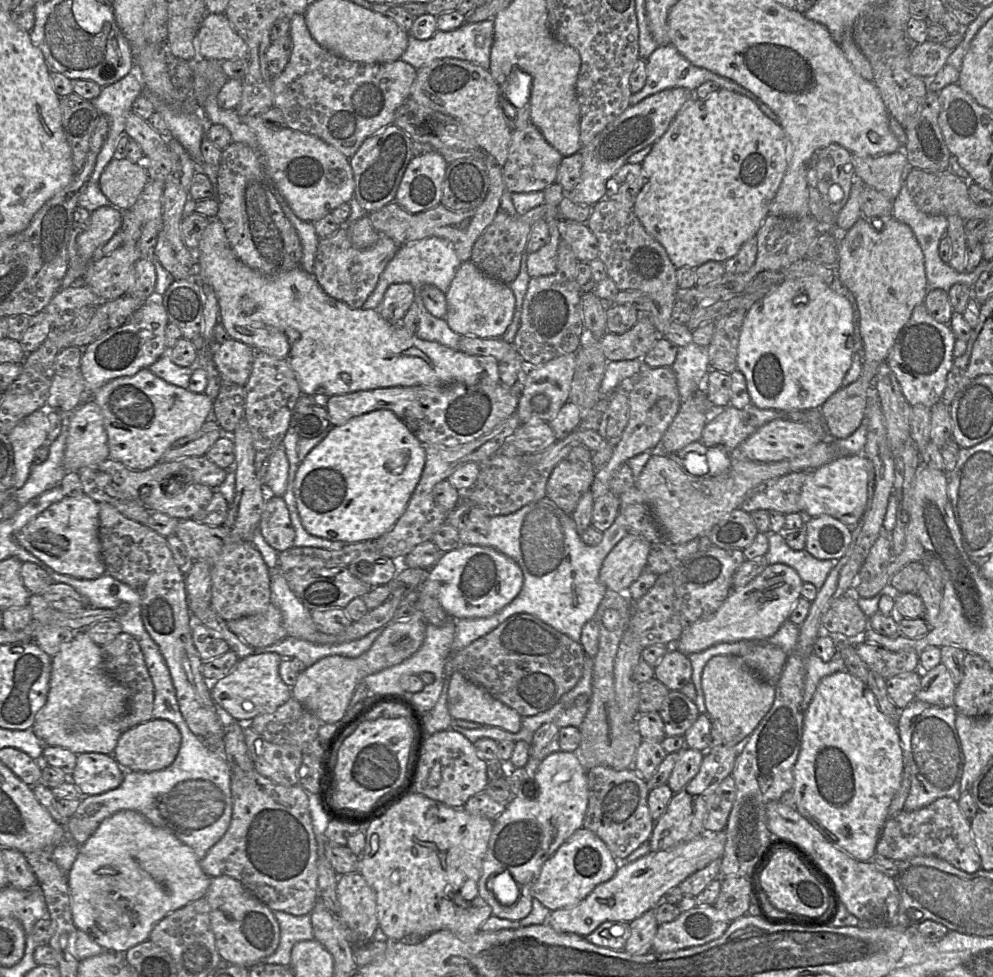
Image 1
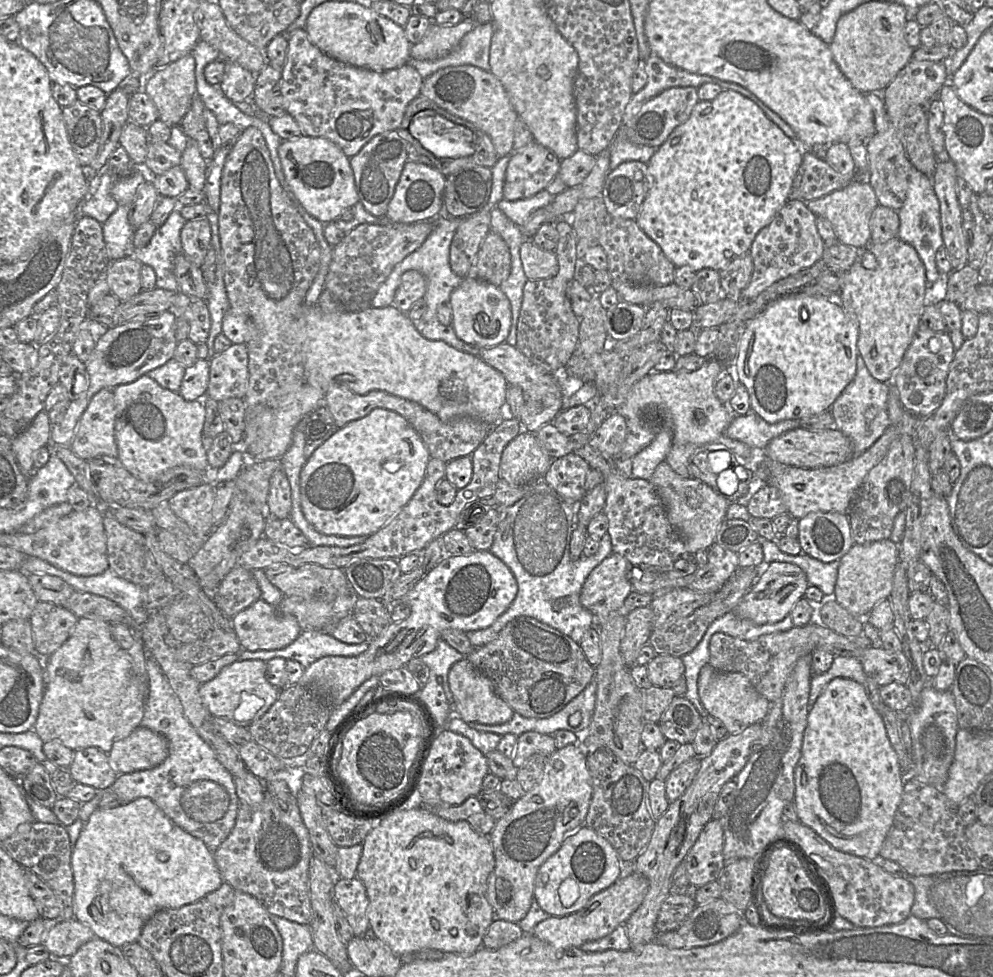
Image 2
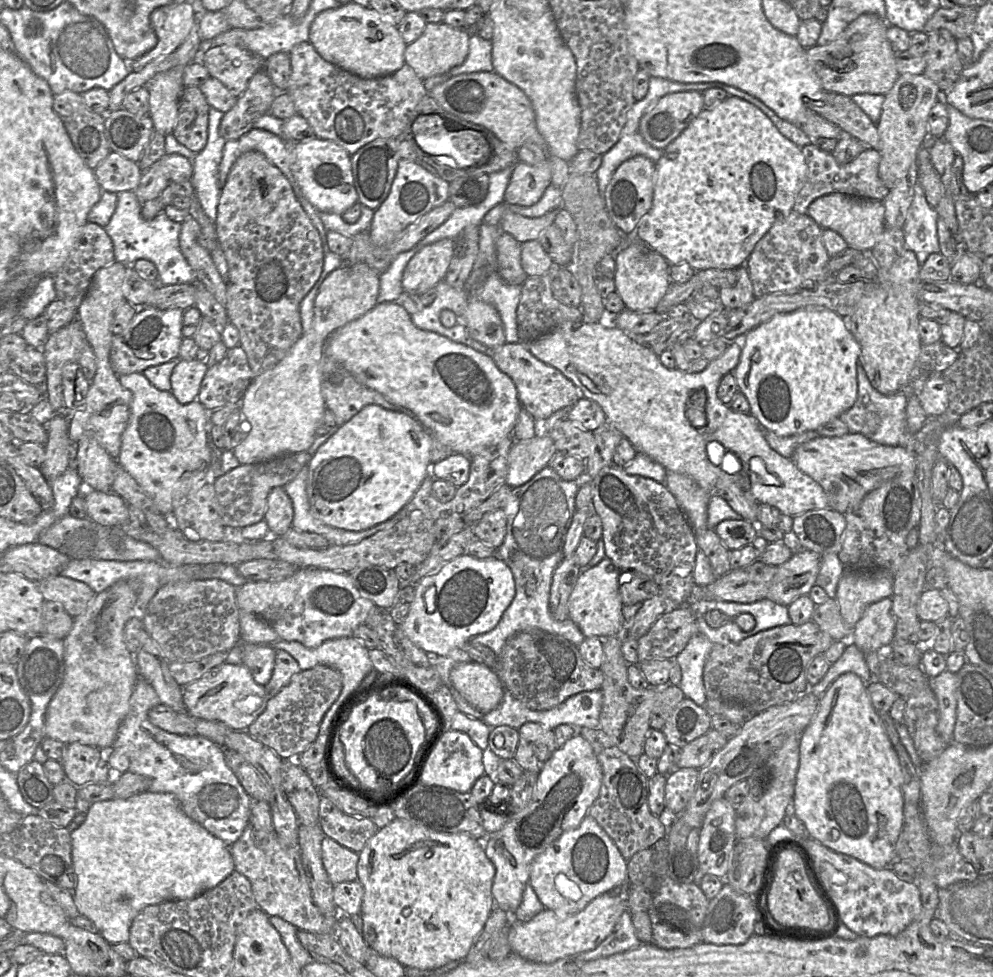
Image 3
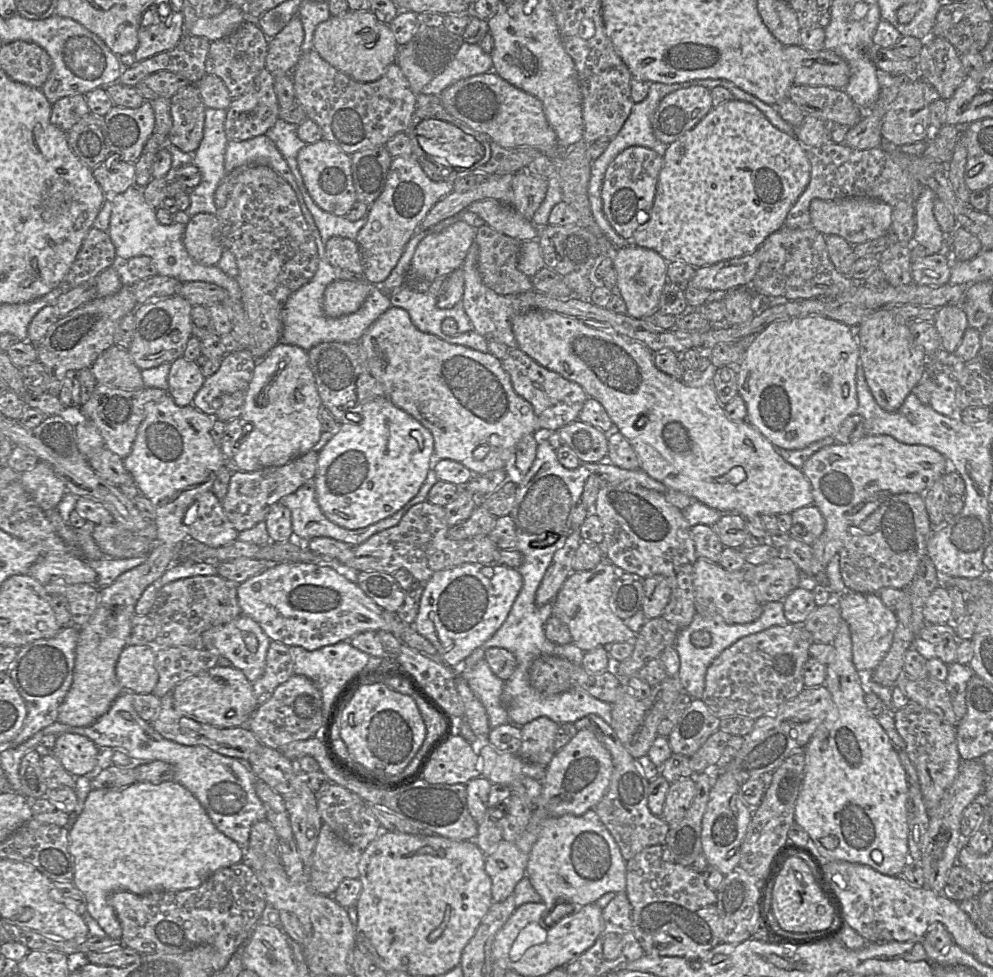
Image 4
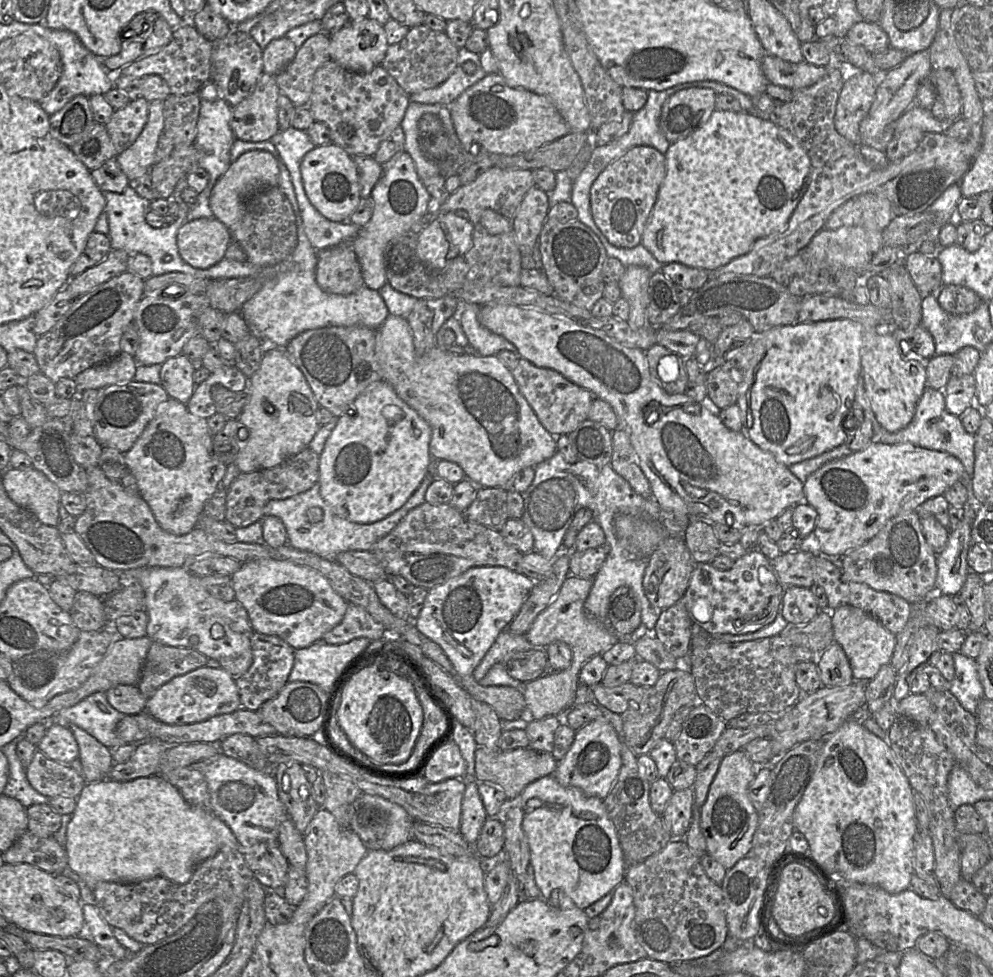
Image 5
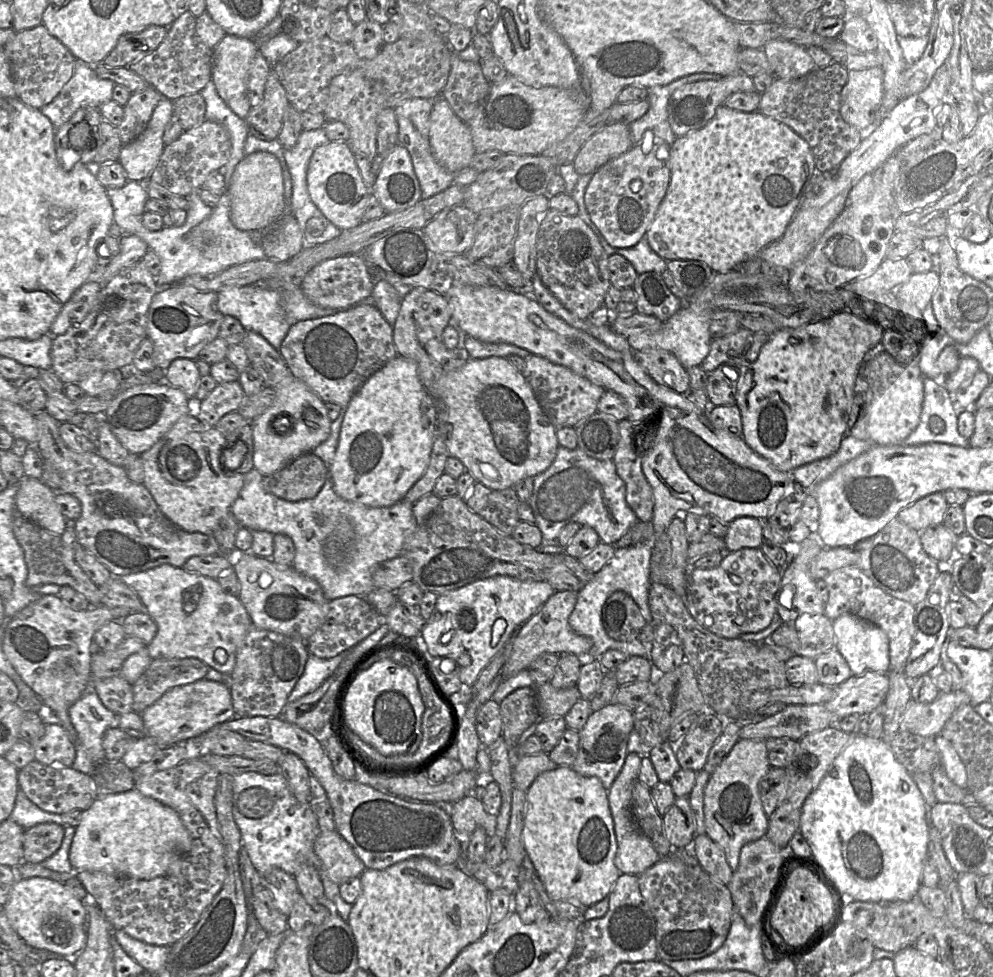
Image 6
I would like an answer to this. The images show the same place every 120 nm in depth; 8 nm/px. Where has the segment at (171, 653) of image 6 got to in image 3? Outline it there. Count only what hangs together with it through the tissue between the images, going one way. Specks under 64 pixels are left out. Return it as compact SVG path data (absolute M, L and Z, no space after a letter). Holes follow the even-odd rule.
M240 642L242 647L242 664L251 672L254 681L265 686L273 673L275 649L270 644L249 644Z

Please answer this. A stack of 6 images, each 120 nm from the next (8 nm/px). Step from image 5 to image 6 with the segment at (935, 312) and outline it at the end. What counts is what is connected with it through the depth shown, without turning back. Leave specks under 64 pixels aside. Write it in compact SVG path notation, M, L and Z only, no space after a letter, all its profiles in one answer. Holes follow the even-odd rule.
M931 303L922 311L922 317L925 322L926 335L920 343L920 351L916 363L924 377L930 377L935 381L940 381L945 376L940 373L936 365L936 360L943 348L947 345L955 345L956 349L960 345L968 346L974 341L974 337L965 344L955 343L939 325Z

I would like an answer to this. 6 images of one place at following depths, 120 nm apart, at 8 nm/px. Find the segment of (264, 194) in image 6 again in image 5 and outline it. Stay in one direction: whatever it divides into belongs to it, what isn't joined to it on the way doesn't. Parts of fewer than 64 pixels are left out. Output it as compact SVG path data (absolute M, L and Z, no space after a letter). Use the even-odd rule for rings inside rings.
M251 150L243 153L216 182L210 207L214 217L228 228L234 227L243 217L247 201L257 192L279 185L279 165L276 157L267 150Z

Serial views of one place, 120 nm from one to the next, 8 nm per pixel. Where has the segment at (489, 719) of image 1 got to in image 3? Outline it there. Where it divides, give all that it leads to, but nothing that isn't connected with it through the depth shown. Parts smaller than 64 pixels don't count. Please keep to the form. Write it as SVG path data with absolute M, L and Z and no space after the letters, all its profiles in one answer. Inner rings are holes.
M475 661L460 663L450 671L450 679L463 698L482 714L494 710L503 699L501 681L483 664Z

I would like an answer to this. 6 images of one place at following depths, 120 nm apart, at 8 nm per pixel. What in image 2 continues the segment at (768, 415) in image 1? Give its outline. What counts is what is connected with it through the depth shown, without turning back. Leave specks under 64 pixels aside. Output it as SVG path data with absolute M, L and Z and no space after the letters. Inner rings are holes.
M753 411L745 415L735 415L726 429L726 436L741 441L749 447L765 449L775 437L793 430L800 423L795 420L782 420L768 423Z

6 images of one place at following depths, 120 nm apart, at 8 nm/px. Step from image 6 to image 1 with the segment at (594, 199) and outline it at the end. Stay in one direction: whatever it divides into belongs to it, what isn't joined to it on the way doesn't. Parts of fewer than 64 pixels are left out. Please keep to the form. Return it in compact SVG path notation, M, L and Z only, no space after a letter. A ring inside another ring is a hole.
M625 163L606 184L606 198L614 200L623 206L633 209L636 198L648 182L646 175L642 176L642 164Z

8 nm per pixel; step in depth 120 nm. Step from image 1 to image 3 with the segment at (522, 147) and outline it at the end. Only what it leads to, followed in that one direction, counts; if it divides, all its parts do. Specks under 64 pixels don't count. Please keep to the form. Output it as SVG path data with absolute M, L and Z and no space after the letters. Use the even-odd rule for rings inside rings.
M548 158L536 165L518 160L513 167L504 202L524 207L532 206L542 198L550 184L552 169Z

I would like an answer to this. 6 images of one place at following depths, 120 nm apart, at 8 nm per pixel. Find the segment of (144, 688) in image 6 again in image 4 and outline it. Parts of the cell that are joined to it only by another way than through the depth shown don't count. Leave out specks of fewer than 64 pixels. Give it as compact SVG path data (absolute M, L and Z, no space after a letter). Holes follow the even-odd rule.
M188 646L156 648L159 677L153 694L162 698L180 682L217 666L219 657L214 651Z

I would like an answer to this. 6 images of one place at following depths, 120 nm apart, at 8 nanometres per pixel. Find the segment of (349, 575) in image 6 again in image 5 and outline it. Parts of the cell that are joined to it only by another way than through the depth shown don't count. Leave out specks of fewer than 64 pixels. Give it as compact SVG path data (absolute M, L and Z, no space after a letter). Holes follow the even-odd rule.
M431 472L427 473L420 486L401 508L386 518L369 524L354 523L337 516L321 496L319 482L306 492L284 500L269 501L264 507L264 516L276 516L282 520L287 529L288 544L292 547L302 551L312 552L327 560L336 561L335 558L340 552L350 550L370 551L372 546L394 529L411 509L425 502L427 488L435 478L436 476ZM311 507L319 507L323 510L322 521L318 523L310 522L308 510Z

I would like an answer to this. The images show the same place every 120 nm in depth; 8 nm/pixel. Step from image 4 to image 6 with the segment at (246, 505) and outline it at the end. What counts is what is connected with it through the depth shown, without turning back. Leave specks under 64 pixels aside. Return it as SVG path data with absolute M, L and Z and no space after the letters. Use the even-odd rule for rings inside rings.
M311 451L295 458L282 469L265 475L262 485L266 492L295 502L314 498L328 477L328 467Z

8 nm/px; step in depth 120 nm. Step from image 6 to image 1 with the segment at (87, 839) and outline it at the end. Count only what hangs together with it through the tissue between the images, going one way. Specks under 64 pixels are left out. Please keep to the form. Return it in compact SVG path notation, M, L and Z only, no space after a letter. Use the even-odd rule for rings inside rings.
M122 810L104 819L88 840L79 847L78 855L68 872L72 920L77 930L86 933L92 941L104 950L124 954L124 952L134 945L147 941L154 926L166 915L195 900L204 898L210 883L211 877L203 872L200 866L200 860L189 846L183 844L172 833L151 824L139 812Z

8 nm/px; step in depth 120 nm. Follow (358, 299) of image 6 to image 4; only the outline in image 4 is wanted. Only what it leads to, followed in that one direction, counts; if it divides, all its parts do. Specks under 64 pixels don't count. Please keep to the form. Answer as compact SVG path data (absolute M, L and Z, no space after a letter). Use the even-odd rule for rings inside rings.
M332 236L325 243L325 254L332 266L363 276L362 257L355 240Z

